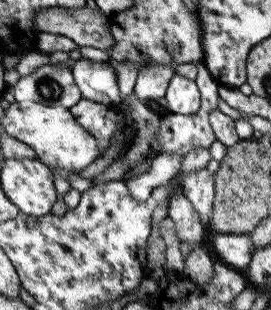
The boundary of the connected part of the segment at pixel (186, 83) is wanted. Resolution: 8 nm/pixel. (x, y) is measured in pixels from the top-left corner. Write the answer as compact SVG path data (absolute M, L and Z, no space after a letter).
M177 73L172 75L165 96L169 111L183 115L196 114L204 98L195 80Z

